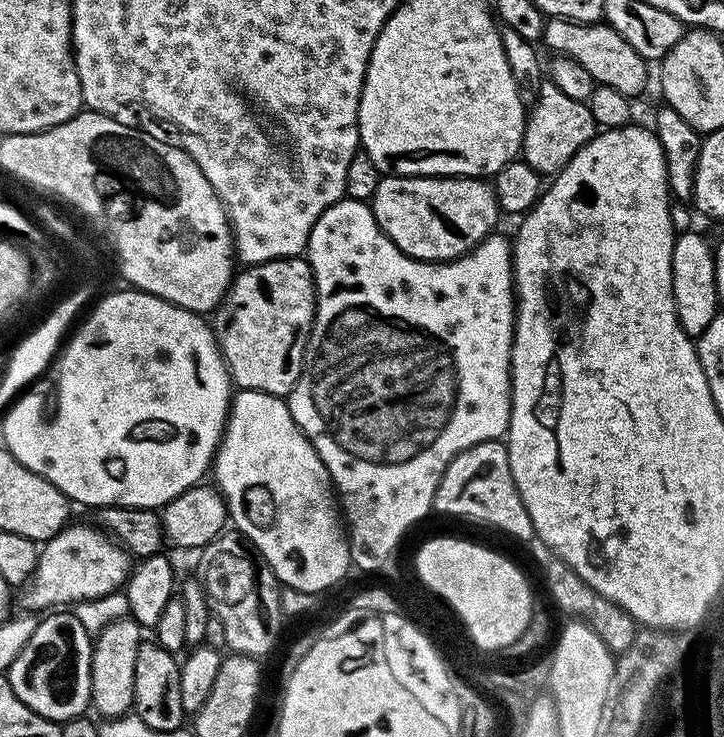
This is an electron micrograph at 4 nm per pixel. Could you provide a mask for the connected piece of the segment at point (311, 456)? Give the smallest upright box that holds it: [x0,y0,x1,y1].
[214,390,353,594]

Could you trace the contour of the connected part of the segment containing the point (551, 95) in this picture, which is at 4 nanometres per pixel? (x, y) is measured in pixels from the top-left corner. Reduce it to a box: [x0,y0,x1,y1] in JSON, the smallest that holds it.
[520,82,598,178]

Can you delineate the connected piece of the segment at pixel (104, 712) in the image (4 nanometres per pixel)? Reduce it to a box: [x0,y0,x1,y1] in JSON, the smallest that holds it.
[91,618,142,718]

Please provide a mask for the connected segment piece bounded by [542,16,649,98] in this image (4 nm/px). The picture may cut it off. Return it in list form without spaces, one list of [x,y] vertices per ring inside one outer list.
[[[553,16],[544,21],[542,44],[543,47],[549,48],[549,53],[574,58],[574,62],[579,62],[596,79],[597,85],[618,90],[623,96],[636,98],[636,95],[643,90],[644,83],[648,80],[649,65],[638,54],[638,50],[634,50],[634,46],[630,46],[630,42],[626,42],[626,38],[622,38],[622,34],[618,34],[618,30],[614,30],[609,24],[603,22],[579,24],[573,20]]]

